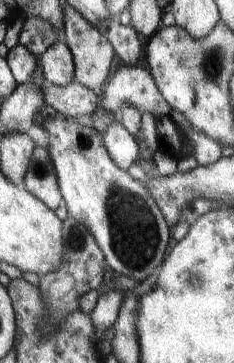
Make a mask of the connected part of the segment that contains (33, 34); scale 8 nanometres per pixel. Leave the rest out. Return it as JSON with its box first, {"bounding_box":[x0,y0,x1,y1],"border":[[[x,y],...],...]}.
{"bounding_box":[19,17,66,58],"border":[[[28,17],[20,30],[19,43],[25,46],[37,58],[56,42],[66,42],[65,36],[58,36],[58,32],[44,22],[42,18]]]}

